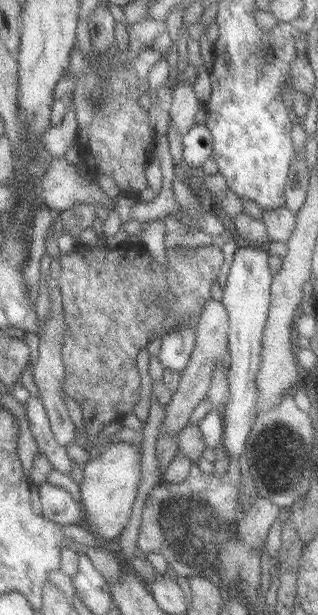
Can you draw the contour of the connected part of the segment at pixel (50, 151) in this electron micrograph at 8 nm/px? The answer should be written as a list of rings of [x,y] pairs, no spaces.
[[[71,101],[66,105],[62,120],[56,128],[49,127],[39,136],[42,143],[41,147],[46,155],[63,158],[63,153],[75,143],[77,132],[76,111]]]

